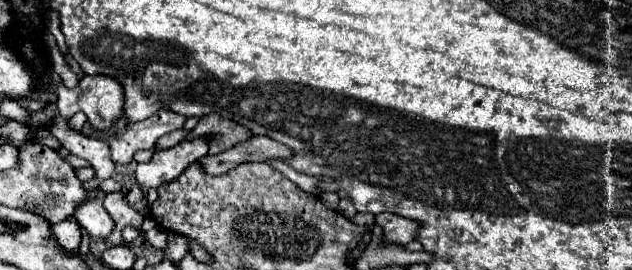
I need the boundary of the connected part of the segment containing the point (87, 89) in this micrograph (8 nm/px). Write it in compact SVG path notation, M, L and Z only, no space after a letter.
M86 75L74 89L66 89L62 83L57 87L51 87L50 85L38 86L38 89L53 92L56 95L56 107L58 107L58 113L64 117L64 119L70 119L74 113L78 111L84 111L88 121L98 127L98 129L106 129L112 125L114 119L118 119L122 115L122 107L124 107L124 91L122 91L122 85L112 79L112 77L106 77L106 75Z

